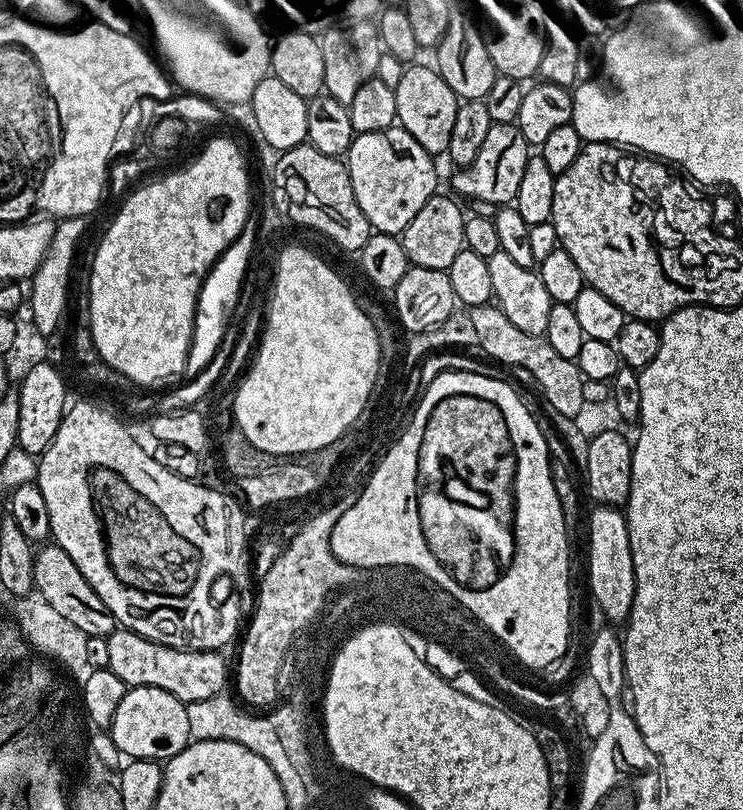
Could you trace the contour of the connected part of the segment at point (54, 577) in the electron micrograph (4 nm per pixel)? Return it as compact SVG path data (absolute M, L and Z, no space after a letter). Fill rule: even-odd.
M54 542L45 543L35 551L33 578L34 588L44 595L52 610L65 623L76 626L88 637L103 637L113 631L114 621L108 608L95 594L94 588L86 582L85 575L76 567L74 560Z

